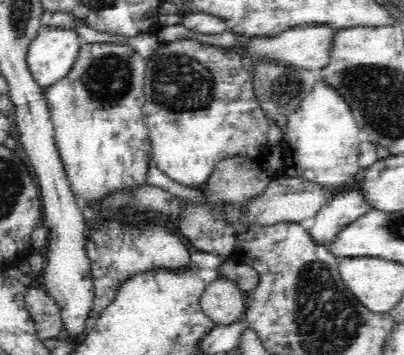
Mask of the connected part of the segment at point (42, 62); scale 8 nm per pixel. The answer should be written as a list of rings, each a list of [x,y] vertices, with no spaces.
[[[42,25],[27,54],[29,69],[36,82],[46,89],[65,78],[77,61],[83,44],[75,29]]]

